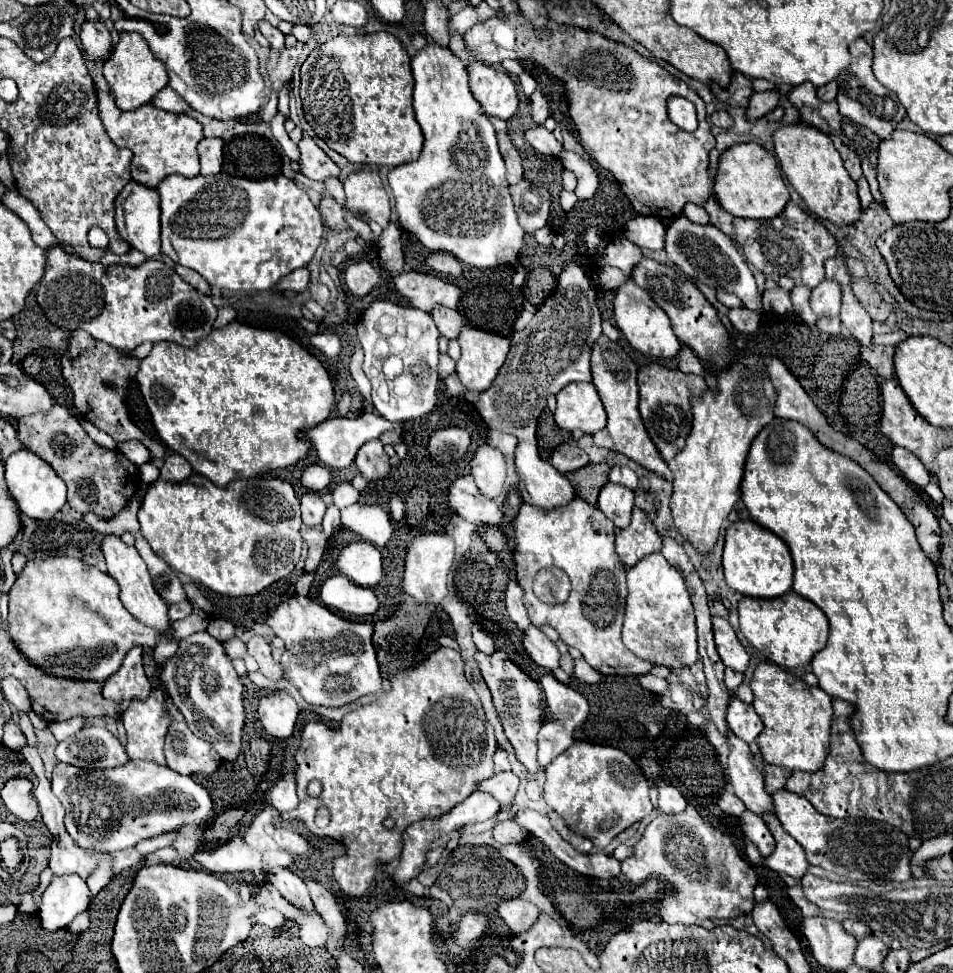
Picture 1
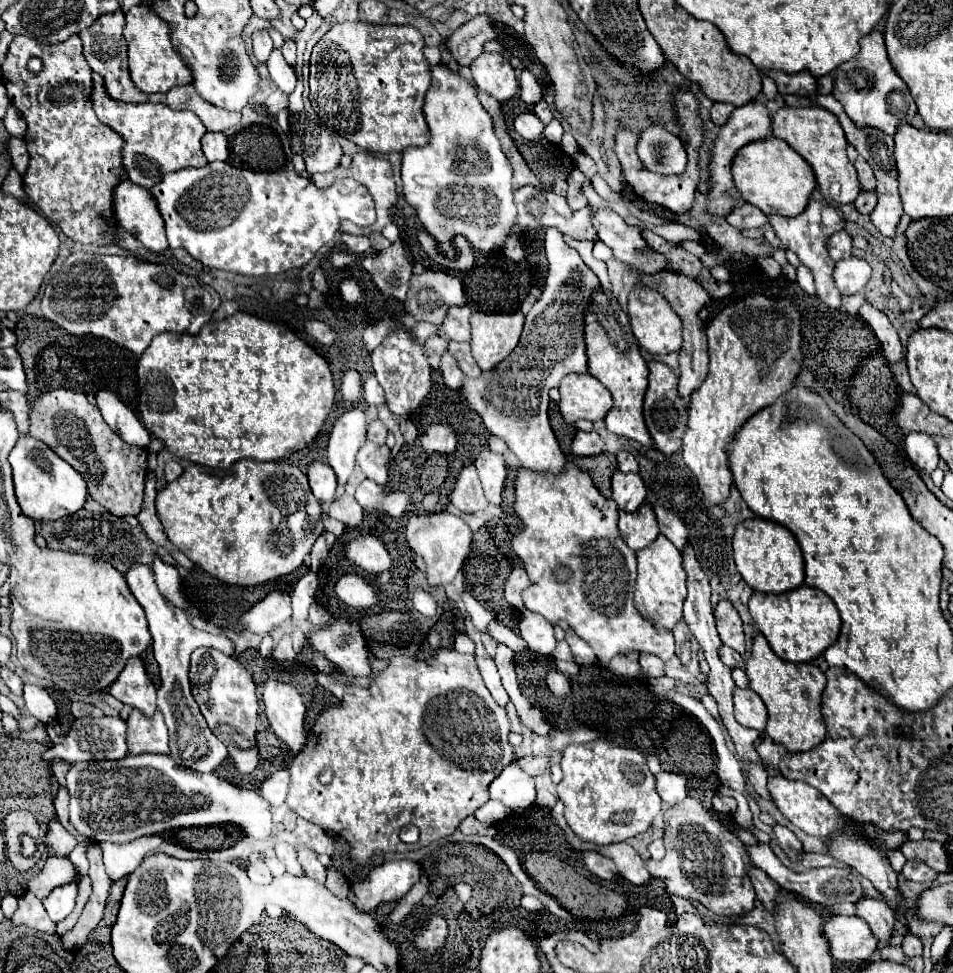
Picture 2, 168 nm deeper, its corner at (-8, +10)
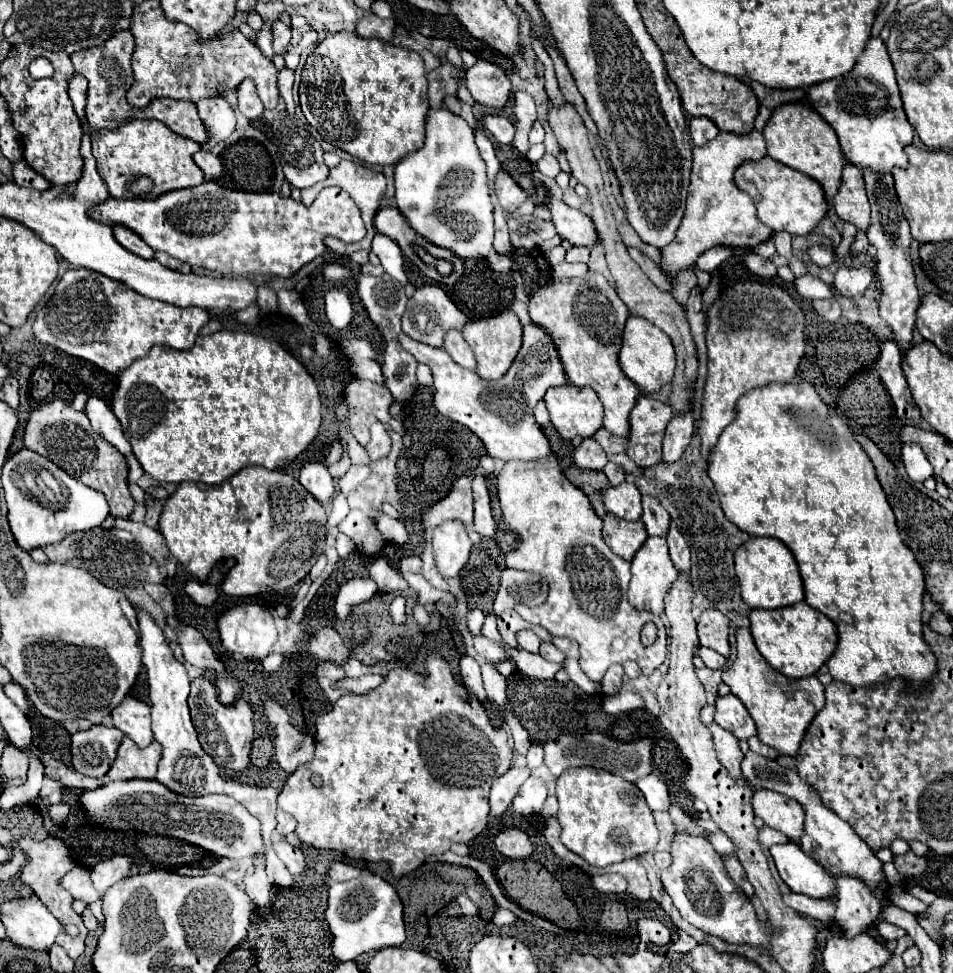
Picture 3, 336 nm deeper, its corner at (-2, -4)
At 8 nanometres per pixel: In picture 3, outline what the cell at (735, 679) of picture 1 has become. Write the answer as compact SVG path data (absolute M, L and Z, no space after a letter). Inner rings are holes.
M701 648L699 656L705 662L705 666L711 670L725 670L725 666L727 666L727 660L709 648Z

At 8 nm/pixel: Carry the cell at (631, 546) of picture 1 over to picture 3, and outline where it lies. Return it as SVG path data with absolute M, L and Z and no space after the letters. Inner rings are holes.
M607 514L603 518L603 538L617 556L631 562L633 556L637 554L637 550L645 544L647 532L645 532L645 524L641 520L619 522L617 516Z

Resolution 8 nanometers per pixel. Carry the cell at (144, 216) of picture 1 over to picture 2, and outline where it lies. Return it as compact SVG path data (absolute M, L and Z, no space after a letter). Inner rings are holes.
M123 180L115 188L115 218L141 244L153 252L167 250L163 218L149 190Z

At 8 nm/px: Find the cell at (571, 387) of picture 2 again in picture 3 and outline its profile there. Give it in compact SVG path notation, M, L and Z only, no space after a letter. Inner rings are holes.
M563 384L549 388L543 400L561 438L587 438L603 426L603 404L593 388Z

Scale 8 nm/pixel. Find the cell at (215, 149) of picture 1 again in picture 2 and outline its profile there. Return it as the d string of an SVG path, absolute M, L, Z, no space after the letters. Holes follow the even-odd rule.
M207 132L201 144L203 144L203 152L209 162L229 158L229 142L227 142L227 136L221 132Z

